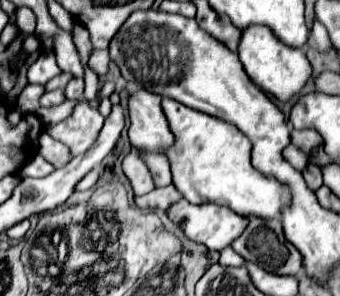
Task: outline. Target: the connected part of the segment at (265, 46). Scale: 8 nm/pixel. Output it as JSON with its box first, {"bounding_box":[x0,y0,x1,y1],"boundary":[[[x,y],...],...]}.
{"bounding_box":[239,26,313,102],"boundary":[[[251,26],[243,30],[243,38],[239,42],[239,60],[243,62],[249,78],[267,94],[275,96],[279,102],[289,102],[295,94],[303,90],[303,86],[313,78],[313,68],[299,48],[283,46],[267,26]]]}

